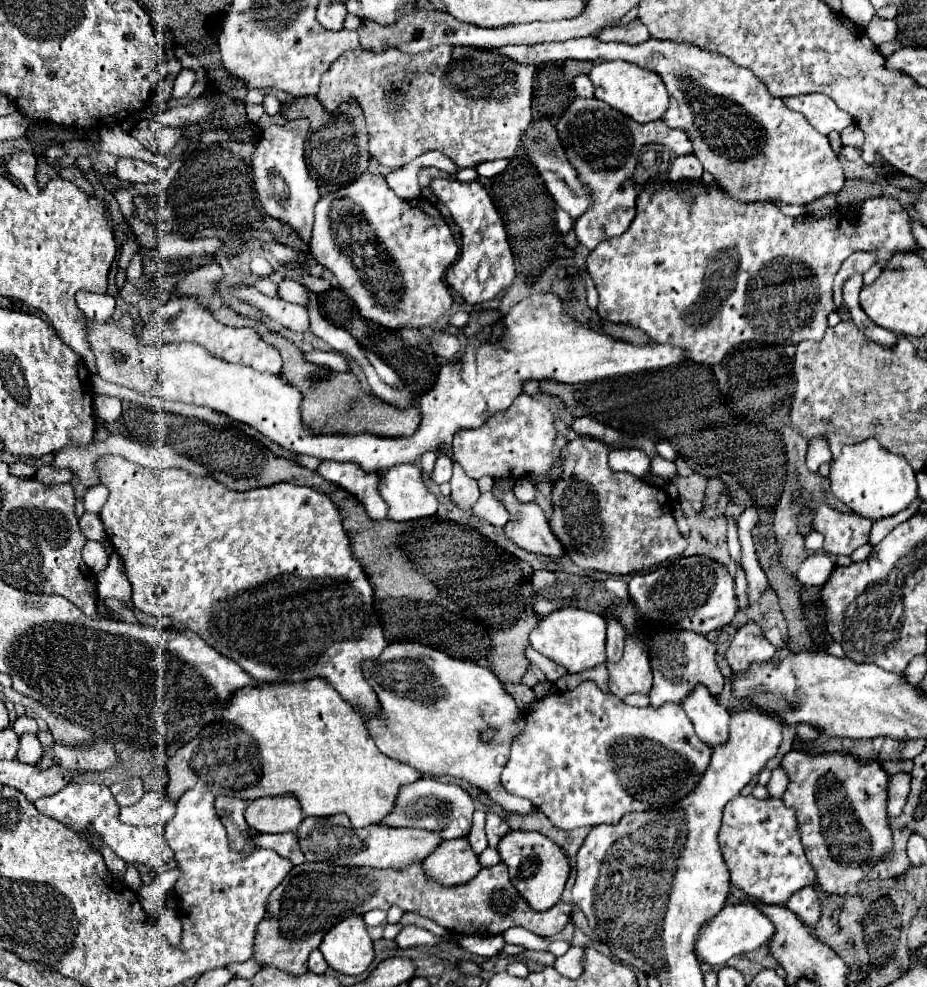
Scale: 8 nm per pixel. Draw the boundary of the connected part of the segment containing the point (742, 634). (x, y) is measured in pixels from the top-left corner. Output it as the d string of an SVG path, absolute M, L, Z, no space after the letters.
M750 622L742 626L732 638L730 648L726 650L726 662L732 674L740 674L748 672L752 664L768 662L774 656L774 652L776 648L762 636L760 626Z

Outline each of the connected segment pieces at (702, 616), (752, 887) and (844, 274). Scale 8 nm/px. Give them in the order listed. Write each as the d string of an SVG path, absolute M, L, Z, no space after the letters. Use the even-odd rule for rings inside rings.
M706 556L678 558L650 574L638 574L630 580L628 590L644 618L650 622L664 624L666 628L692 630L704 636L728 626L738 612L734 578L722 562Z
M738 796L730 800L724 808L718 838L730 870L730 884L750 898L764 904L784 906L796 890L816 882L816 874L804 856L804 848L796 832L794 812L784 804L770 804L770 800L756 800L754 796Z
M854 252L852 256L848 256L848 260L844 260L844 264L840 266L836 280L834 280L834 302L838 308L842 306L842 284L844 284L844 280L856 272L864 274L874 260L876 260L874 252L870 252L870 254L868 252Z

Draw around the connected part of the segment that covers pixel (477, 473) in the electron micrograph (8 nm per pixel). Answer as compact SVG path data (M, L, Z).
M528 394L516 396L506 412L498 412L488 418L488 422L478 430L460 430L452 442L454 460L472 478L492 476L492 478L520 478L520 476L542 476L554 466L552 446L554 446L554 418L546 404L534 400Z

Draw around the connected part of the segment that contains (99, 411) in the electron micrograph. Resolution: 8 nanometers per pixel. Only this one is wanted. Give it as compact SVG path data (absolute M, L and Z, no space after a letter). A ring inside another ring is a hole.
M96 396L94 398L94 414L98 418L102 418L106 424L112 424L120 418L122 414L122 406L118 398L110 398L110 396Z

